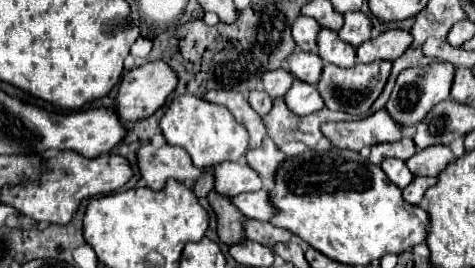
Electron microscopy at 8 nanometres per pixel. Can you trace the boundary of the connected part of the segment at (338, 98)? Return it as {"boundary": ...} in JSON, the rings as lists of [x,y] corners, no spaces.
{"boundary":[[[376,60],[370,64],[356,64],[352,68],[338,68],[334,64],[324,64],[320,82],[318,82],[318,92],[324,98],[326,108],[330,110],[340,110],[340,112],[348,112],[348,114],[366,114],[370,110],[370,106],[374,104],[374,100],[380,96],[388,76],[390,76],[392,64],[386,60]]]}

